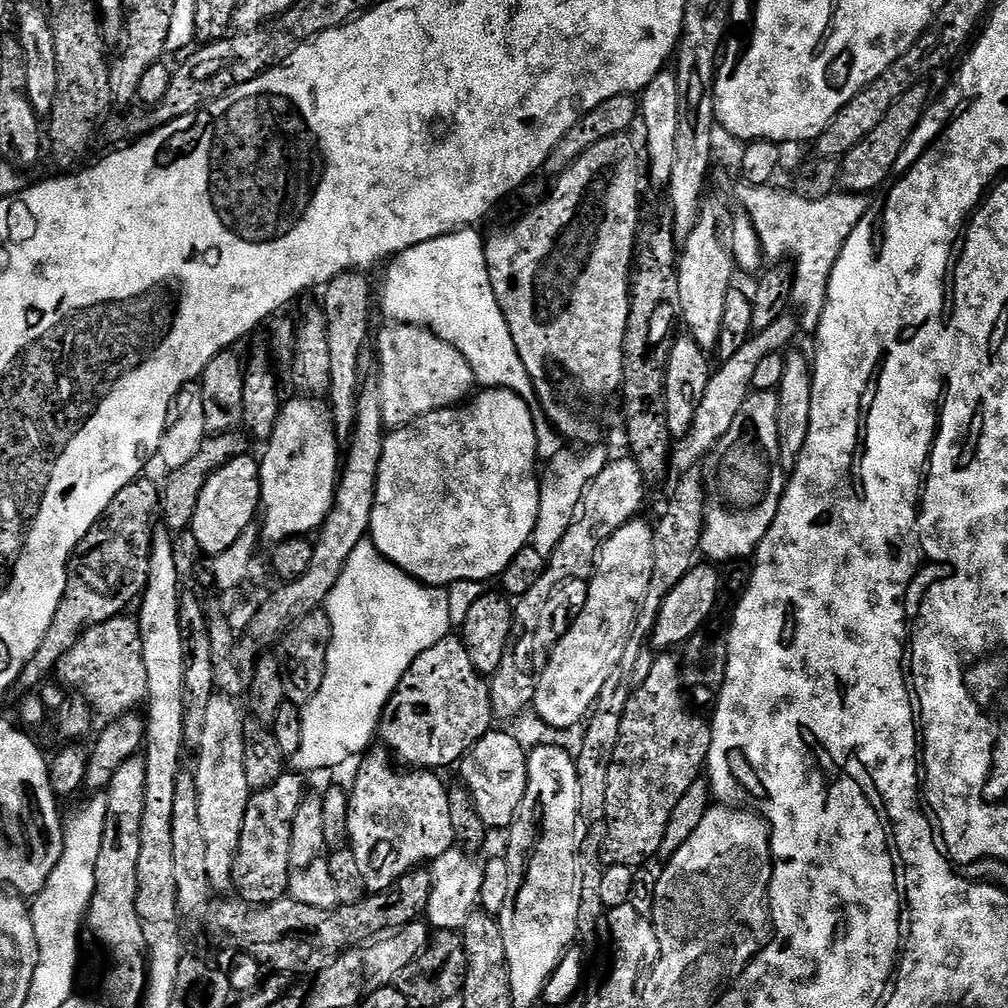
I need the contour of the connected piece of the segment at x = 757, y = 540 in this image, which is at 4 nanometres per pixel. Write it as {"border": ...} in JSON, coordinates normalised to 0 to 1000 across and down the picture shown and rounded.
{"border":[[[747,388],[736,399],[728,423],[706,443],[696,460],[698,486],[702,494],[702,507],[698,510],[698,525],[694,534],[694,548],[706,558],[738,558],[749,553],[750,543],[760,534],[772,510],[774,495],[778,492],[780,469],[772,450],[772,399],[769,389]]]}

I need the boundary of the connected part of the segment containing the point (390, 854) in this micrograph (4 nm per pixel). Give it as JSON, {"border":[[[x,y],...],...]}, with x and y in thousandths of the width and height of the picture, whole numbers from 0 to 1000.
{"border":[[[369,744],[361,750],[354,775],[347,785],[346,794],[346,825],[345,832],[351,851],[355,851],[355,863],[361,872],[361,880],[366,886],[383,883],[395,871],[445,845],[453,836],[449,816],[446,815],[445,783],[436,774],[429,764],[397,764],[389,763],[391,754],[384,745]]]}

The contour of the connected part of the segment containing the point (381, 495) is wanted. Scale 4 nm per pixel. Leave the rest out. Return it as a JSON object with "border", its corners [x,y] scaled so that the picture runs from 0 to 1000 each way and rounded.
{"border":[[[501,385],[475,391],[463,403],[428,409],[381,434],[367,535],[384,556],[426,581],[447,581],[459,575],[488,577],[491,571],[499,572],[510,550],[525,543],[536,509],[529,406]]]}

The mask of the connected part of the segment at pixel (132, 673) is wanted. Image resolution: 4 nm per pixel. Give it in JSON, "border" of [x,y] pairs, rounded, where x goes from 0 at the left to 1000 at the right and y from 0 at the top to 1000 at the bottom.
{"border":[[[120,609],[114,611],[112,615],[106,615],[100,619],[95,619],[91,623],[86,623],[73,637],[73,645],[58,657],[54,668],[55,674],[60,674],[67,682],[68,688],[85,692],[85,696],[91,701],[92,707],[96,711],[116,712],[134,707],[135,702],[144,697],[147,693],[147,682],[145,681],[145,657],[141,657],[141,629],[139,620],[134,614],[130,615],[130,610]]]}

